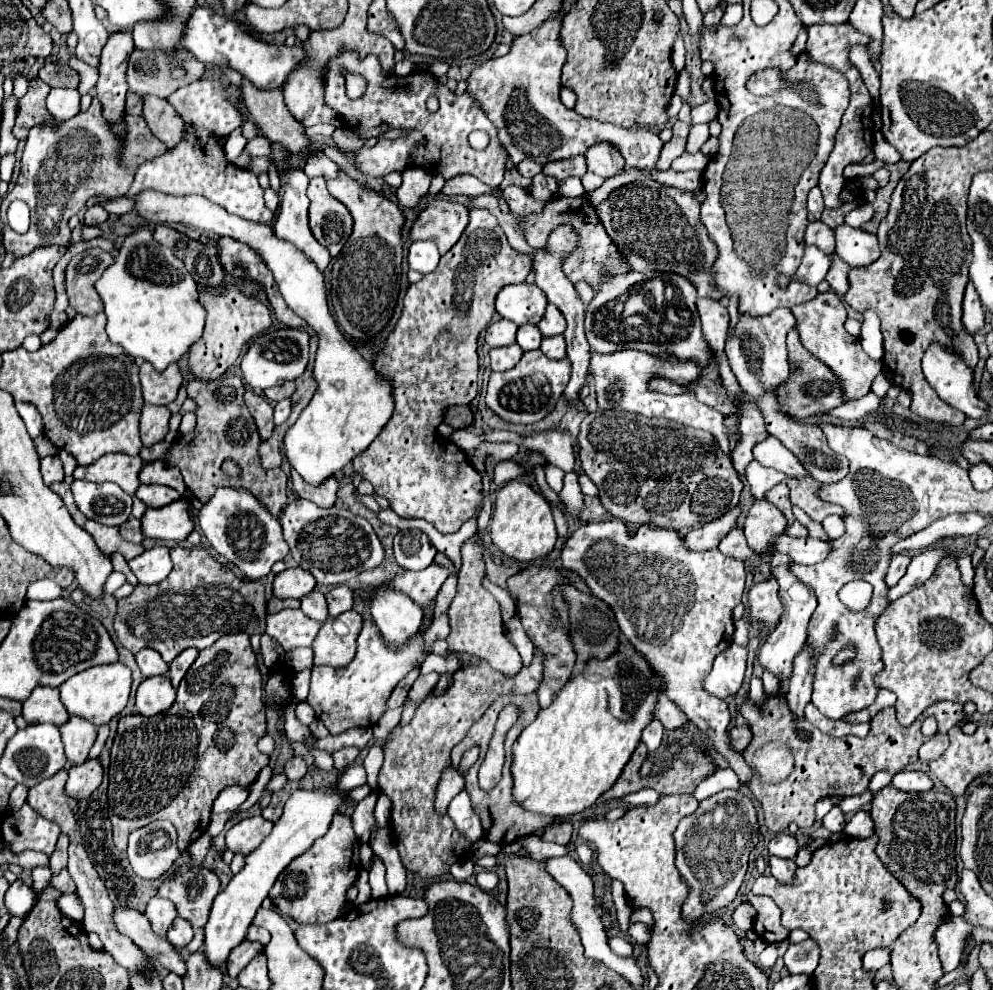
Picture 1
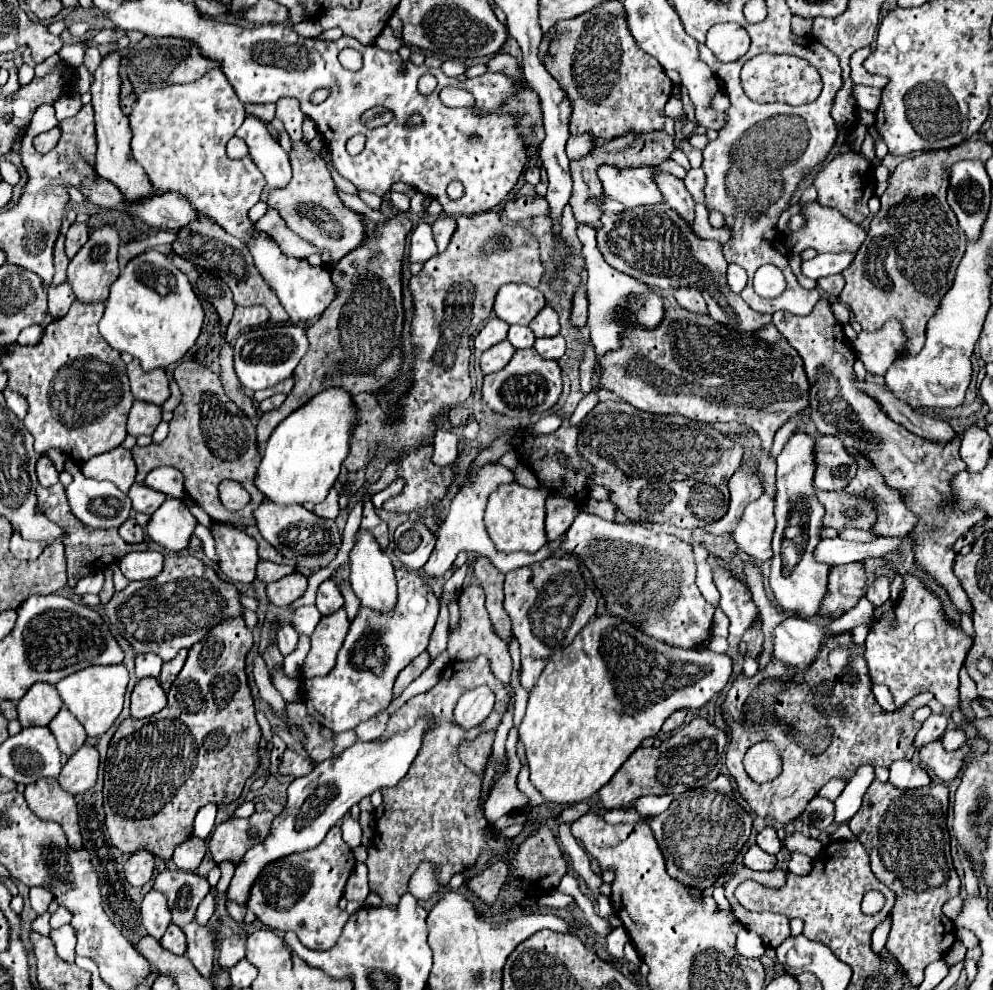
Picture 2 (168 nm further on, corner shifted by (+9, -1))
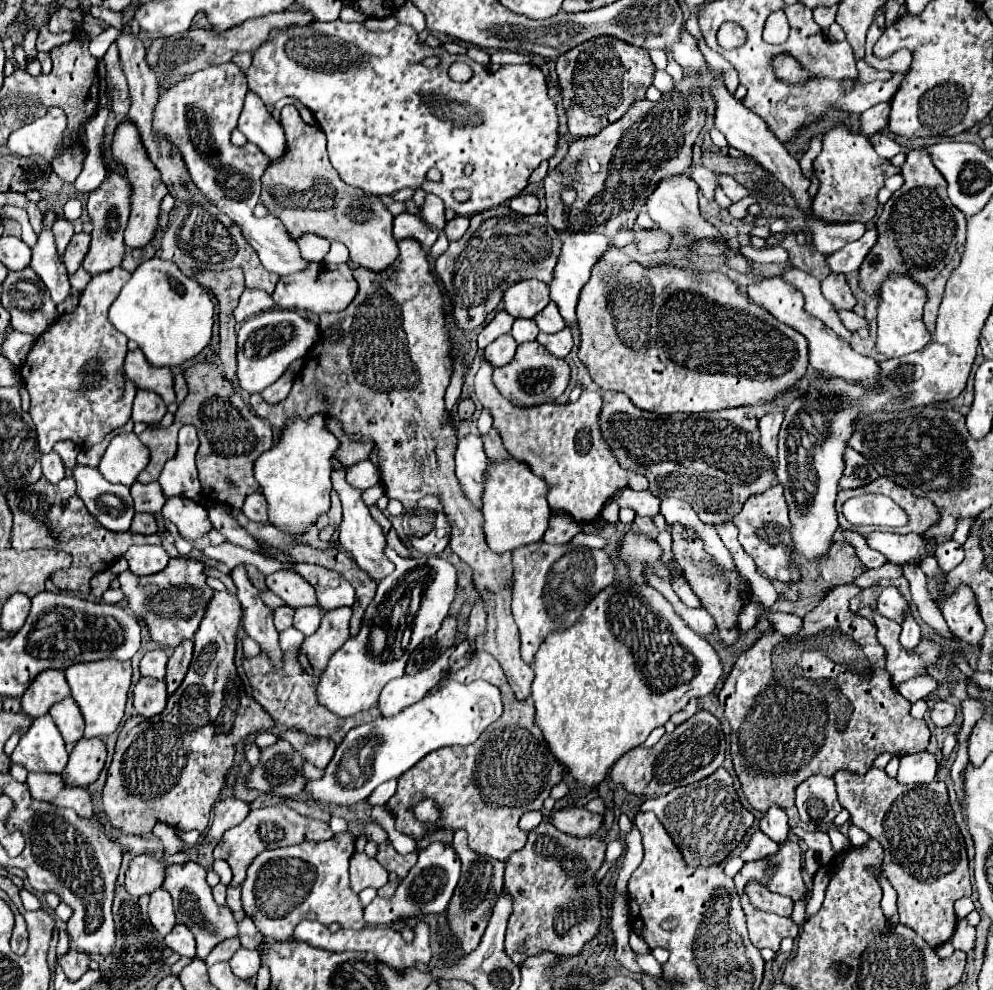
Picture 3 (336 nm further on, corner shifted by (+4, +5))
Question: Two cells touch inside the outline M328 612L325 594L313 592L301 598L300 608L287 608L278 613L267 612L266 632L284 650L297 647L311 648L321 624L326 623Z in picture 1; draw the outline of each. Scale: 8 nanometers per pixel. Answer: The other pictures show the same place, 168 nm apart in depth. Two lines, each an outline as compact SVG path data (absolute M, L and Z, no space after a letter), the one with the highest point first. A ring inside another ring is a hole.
M322 592L309 593L306 597L301 598L300 609L307 617L321 624L326 623L330 617L325 594Z
M300 608L267 612L265 633L278 641L286 651L297 647L311 648L320 629L321 623L307 617Z

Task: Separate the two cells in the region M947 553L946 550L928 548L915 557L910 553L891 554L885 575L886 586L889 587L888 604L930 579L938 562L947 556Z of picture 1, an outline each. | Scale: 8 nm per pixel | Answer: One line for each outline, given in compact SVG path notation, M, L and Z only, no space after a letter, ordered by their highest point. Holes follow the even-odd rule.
M928 548L922 551L922 553L915 555L915 557L911 555L910 564L907 567L906 573L901 577L897 585L888 590L888 604L930 579L935 568L938 566L938 562L947 556L947 553L946 550Z
M910 553L891 554L890 564L885 575L886 586L892 588L898 584L898 581L900 581L901 577L906 573L910 560Z

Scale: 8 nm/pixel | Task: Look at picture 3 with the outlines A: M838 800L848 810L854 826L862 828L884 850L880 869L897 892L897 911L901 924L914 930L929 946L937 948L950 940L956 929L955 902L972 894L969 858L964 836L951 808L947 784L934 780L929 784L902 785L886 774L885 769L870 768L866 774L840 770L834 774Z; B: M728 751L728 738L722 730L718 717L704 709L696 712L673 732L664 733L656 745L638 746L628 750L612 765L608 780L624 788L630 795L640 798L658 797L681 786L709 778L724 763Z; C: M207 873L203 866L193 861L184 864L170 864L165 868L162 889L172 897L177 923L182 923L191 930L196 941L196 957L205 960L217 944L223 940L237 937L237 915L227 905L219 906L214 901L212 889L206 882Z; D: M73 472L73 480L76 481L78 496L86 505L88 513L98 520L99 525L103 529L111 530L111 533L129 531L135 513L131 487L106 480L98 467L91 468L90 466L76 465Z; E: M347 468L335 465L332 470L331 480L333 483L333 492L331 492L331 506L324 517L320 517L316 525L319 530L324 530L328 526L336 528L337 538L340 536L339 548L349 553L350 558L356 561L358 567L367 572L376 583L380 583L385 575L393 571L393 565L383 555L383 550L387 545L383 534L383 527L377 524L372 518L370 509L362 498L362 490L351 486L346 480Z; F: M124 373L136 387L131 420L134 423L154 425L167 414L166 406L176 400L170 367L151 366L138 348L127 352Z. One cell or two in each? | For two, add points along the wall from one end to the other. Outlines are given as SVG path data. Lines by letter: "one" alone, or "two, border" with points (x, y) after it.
A: one
B: one
C: one
D: one
E: two, border (333, 491), (337, 493), (342, 509), (342, 521), (338, 531)
F: two, border (139, 389), (154, 391), (167, 404)

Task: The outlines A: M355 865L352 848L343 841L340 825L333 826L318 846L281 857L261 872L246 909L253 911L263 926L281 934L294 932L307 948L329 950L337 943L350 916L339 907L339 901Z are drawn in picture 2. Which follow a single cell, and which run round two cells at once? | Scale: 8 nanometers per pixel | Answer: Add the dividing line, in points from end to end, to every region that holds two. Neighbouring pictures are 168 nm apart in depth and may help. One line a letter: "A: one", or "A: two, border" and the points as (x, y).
A: one

